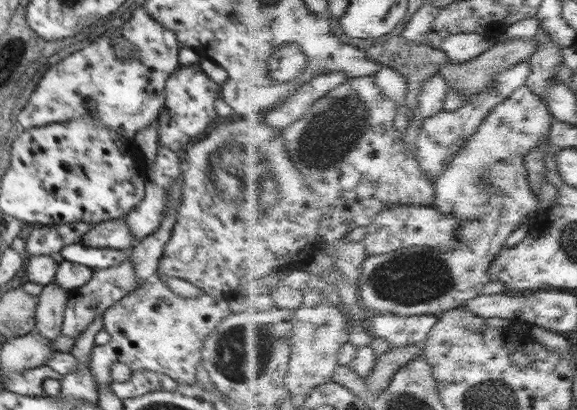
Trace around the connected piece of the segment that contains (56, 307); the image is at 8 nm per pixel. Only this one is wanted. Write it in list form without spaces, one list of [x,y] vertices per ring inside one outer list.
[[[56,282],[43,287],[37,309],[35,310],[35,326],[40,337],[54,342],[54,340],[61,335],[64,311],[67,306],[68,298],[69,292],[58,287]]]

